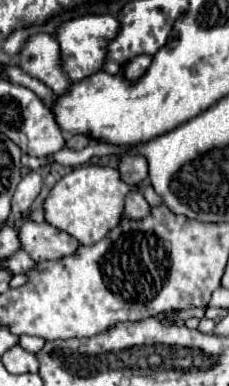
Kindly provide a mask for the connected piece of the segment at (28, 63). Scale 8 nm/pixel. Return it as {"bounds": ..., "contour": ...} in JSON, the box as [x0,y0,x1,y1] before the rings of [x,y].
{"bounds":[16,34,72,96],"contour":[[[36,34],[28,38],[16,62],[26,74],[42,80],[58,96],[64,88],[68,88],[68,84],[72,84],[68,76],[60,72],[60,48],[56,48],[56,40],[52,40],[50,34]]]}

